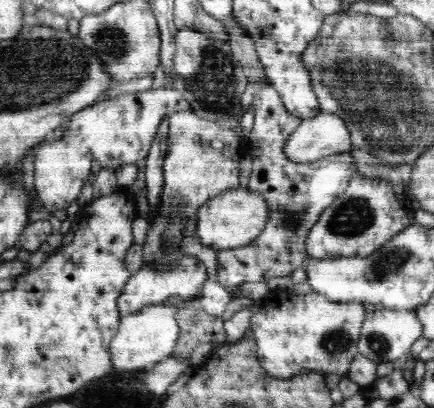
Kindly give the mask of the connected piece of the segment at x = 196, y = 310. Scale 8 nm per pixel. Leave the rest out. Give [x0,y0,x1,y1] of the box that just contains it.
[171,299,225,361]

